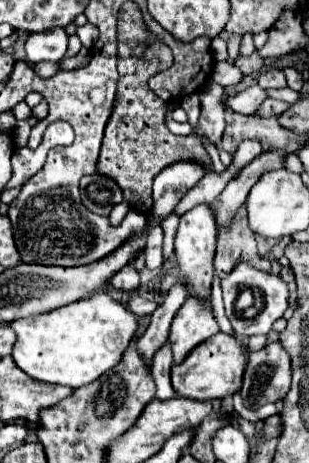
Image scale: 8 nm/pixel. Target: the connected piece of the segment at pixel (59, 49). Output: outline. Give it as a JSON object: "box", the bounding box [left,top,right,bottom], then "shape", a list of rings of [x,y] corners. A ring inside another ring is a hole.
{"box":[25,27,67,63],"shape":[[[53,27],[49,31],[31,33],[25,43],[25,51],[31,63],[61,61],[67,53],[67,33],[63,27]]]}

